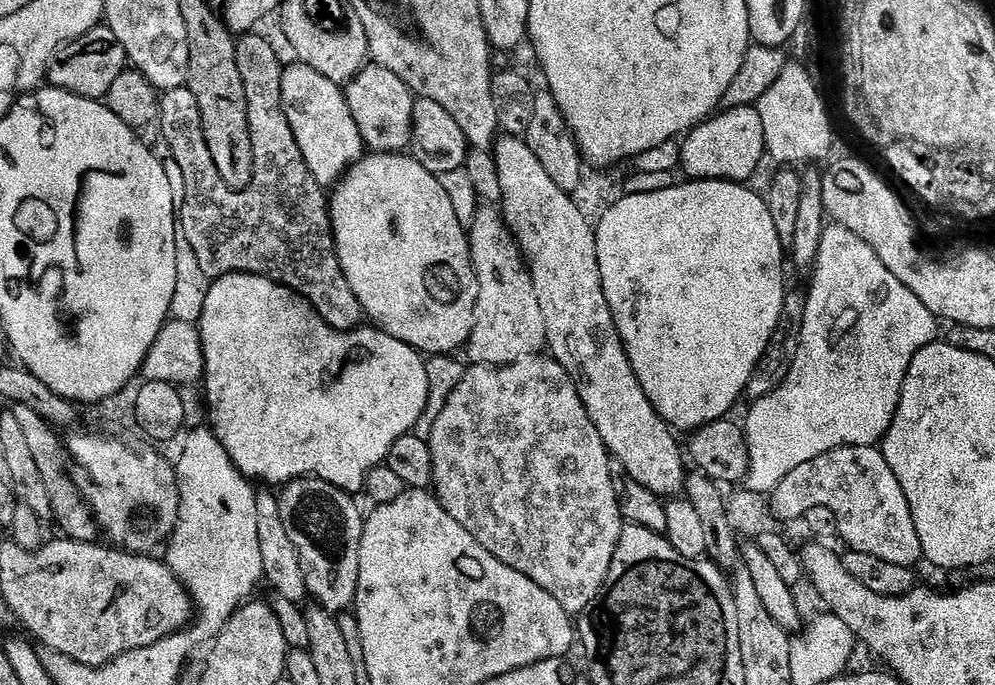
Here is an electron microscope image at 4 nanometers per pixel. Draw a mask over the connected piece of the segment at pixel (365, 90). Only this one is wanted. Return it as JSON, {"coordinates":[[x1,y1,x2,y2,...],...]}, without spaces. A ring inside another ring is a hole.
{"coordinates":[[369,64,352,82,352,116,372,152,403,153,413,143,412,106,414,94,404,81,388,69]]}

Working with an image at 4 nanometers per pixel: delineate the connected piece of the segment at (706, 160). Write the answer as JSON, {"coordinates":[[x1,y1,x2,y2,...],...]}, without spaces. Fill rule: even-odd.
{"coordinates":[[752,106,730,108,713,115,687,133,680,145,680,163,694,180,748,182,763,160,766,160,763,122]]}

